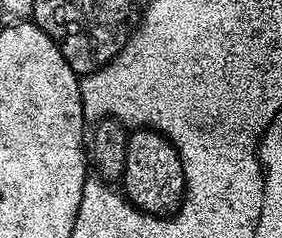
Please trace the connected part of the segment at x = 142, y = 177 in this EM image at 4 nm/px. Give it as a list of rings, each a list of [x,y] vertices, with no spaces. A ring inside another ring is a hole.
[[[136,129],[128,136],[126,169],[122,186],[137,212],[148,217],[171,217],[184,201],[184,170],[176,147],[164,135],[147,129]]]

